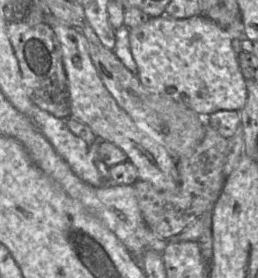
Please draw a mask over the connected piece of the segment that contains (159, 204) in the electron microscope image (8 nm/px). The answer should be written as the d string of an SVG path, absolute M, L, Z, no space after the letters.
M207 125L205 136L193 154L176 161L178 185L174 190L159 191L150 183L140 179L133 184L143 219L156 237L163 240L170 239L213 208L226 180L223 168L228 146L229 139Z

